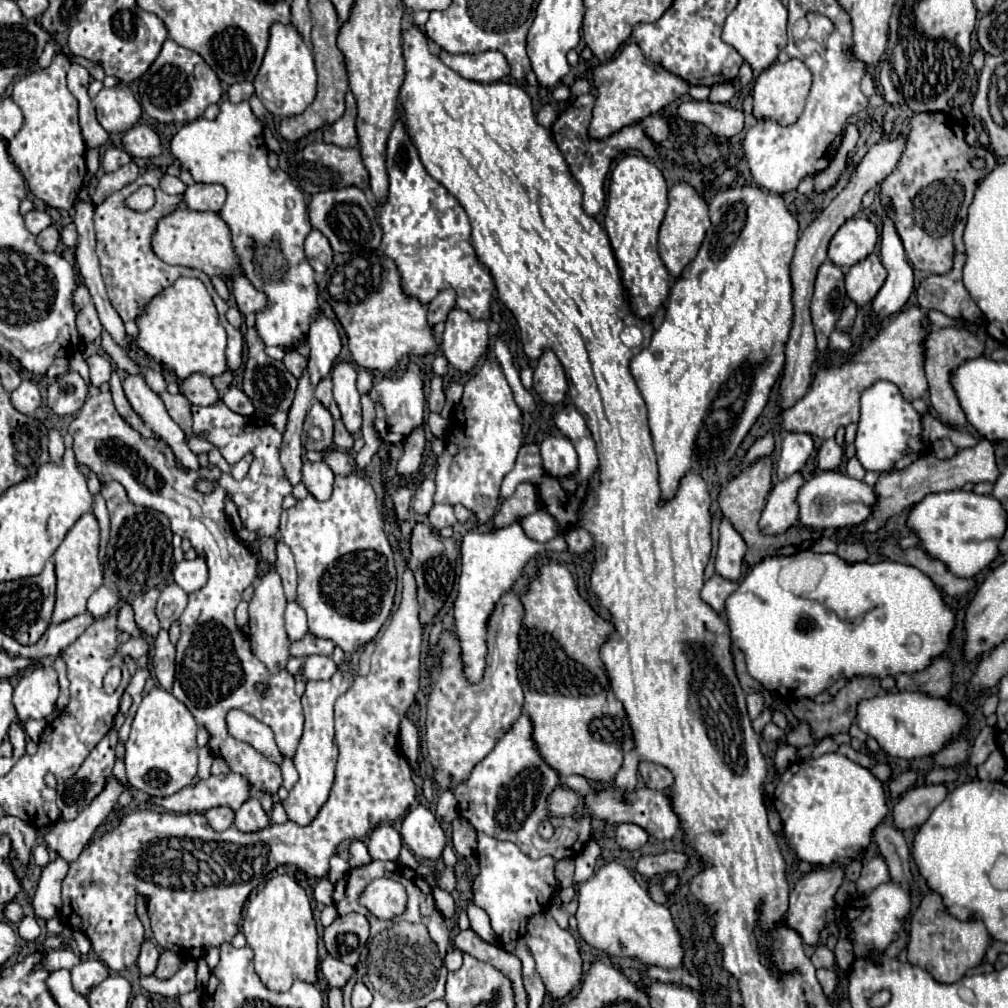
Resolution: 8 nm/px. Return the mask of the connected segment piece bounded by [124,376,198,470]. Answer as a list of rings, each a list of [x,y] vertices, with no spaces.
[[[126,376],[124,392],[132,410],[144,420],[144,424],[174,448],[176,456],[184,462],[186,468],[198,470],[198,456],[188,448],[184,430],[170,418],[160,396],[154,394],[140,376]]]

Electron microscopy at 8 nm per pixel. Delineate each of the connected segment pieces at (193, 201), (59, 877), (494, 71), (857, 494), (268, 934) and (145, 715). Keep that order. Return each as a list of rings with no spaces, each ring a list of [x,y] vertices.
[[[196,182],[194,186],[188,186],[188,190],[184,192],[184,200],[190,210],[218,212],[226,200],[226,190],[222,184]]]
[[[58,856],[54,862],[50,862],[40,876],[34,900],[32,900],[32,908],[36,918],[40,920],[52,920],[58,918],[60,912],[60,886],[64,876],[68,874],[68,864]]]
[[[440,50],[438,58],[454,72],[458,72],[462,78],[474,82],[484,82],[484,84],[498,82],[498,80],[506,80],[510,74],[510,66],[498,50],[488,50],[480,54],[462,54],[462,56]]]
[[[828,470],[814,474],[810,480],[806,480],[796,496],[798,502],[798,522],[810,530],[826,530],[826,528],[844,528],[864,522],[872,506],[876,502],[874,488],[864,484],[862,480],[854,480],[846,474],[840,474],[838,470]]]
[[[274,876],[266,886],[252,894],[246,904],[242,922],[246,944],[254,952],[254,968],[258,978],[272,992],[284,992],[294,980],[316,982],[318,970],[318,934],[312,906],[306,892],[290,876]]]
[[[162,688],[150,690],[134,714],[130,738],[126,742],[124,762],[130,786],[156,798],[176,794],[176,790],[188,786],[198,768],[196,730],[198,724],[194,716],[180,700]]]

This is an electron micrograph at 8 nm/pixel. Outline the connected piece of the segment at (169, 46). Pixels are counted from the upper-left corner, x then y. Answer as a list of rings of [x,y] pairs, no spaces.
[[[172,38],[164,42],[156,62],[136,82],[136,94],[144,112],[164,124],[184,124],[200,118],[210,104],[220,102],[222,92],[216,72],[202,60],[202,56],[176,44]]]

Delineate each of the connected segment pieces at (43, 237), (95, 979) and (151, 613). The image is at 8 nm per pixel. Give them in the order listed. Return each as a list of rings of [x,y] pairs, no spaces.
[[[50,226],[50,228],[42,230],[42,232],[36,236],[36,242],[38,242],[38,246],[40,246],[44,252],[56,252],[56,248],[58,248],[58,244],[60,244],[60,232],[58,232],[54,226]]]
[[[84,960],[78,966],[74,966],[70,974],[72,974],[72,988],[78,994],[88,996],[104,978],[110,976],[110,970],[100,960]]]
[[[152,588],[140,594],[132,604],[136,624],[144,634],[158,634],[160,630],[160,622],[156,616],[156,600],[158,600],[158,590]]]

